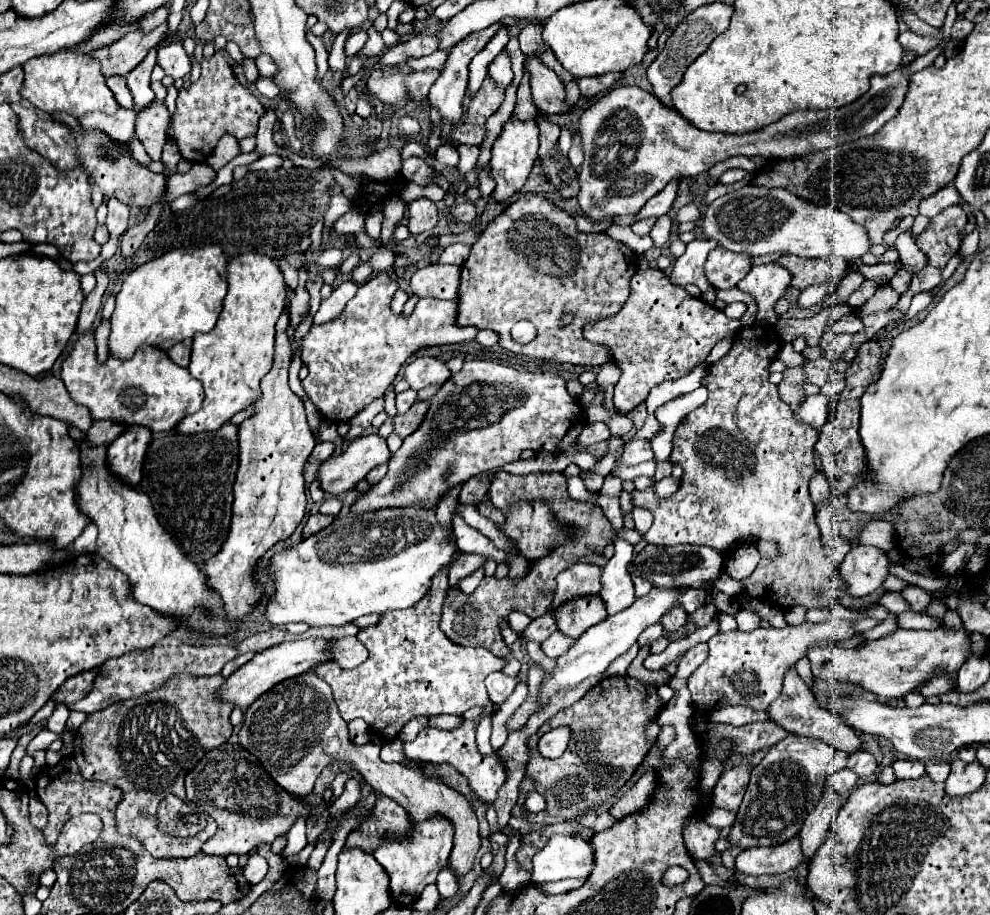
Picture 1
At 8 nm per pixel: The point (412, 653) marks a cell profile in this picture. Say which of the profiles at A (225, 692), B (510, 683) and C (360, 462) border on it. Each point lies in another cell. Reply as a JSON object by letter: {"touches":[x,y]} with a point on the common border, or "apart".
{"A":{"touches":[322,664]},"B":{"touches":[485,685]},"C":"apart"}

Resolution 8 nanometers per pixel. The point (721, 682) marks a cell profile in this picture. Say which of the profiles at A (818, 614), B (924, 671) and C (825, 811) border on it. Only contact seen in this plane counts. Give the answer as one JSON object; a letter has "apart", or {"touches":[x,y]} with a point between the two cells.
{"A":{"touches":[818,622]},"B":{"touches":[812,647]},"C":"apart"}

